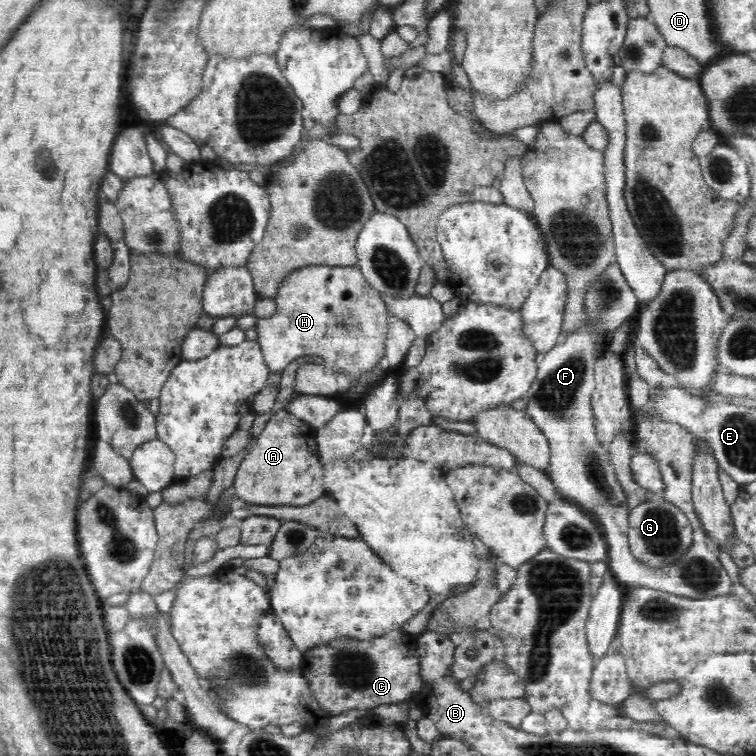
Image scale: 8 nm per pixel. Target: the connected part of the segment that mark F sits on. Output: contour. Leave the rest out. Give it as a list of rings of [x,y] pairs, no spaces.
[[[617,261],[610,263],[597,281],[592,282],[583,297],[584,324],[571,333],[558,340],[558,342],[539,359],[537,380],[534,380],[527,398],[529,404],[523,412],[533,418],[533,422],[542,429],[548,438],[551,451],[550,464],[546,473],[550,480],[557,485],[557,492],[562,498],[574,500],[574,504],[581,504],[587,512],[593,513],[595,520],[602,524],[606,531],[606,540],[609,543],[609,558],[606,560],[612,576],[620,583],[630,587],[648,587],[662,592],[669,592],[676,596],[702,600],[718,596],[732,595],[732,581],[726,573],[717,553],[709,548],[708,542],[694,542],[684,558],[680,558],[667,570],[651,570],[645,564],[634,558],[629,547],[627,530],[629,527],[628,495],[618,482],[616,473],[612,468],[607,448],[602,447],[595,437],[595,420],[592,419],[591,400],[596,385],[597,356],[601,353],[605,341],[613,335],[630,317],[636,315],[640,302],[633,288],[627,283],[625,276]]]

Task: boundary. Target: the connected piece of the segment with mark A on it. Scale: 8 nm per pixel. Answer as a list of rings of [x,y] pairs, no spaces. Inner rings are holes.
[[[286,410],[276,412],[242,460],[234,477],[235,496],[244,505],[304,507],[325,495],[317,429]]]

